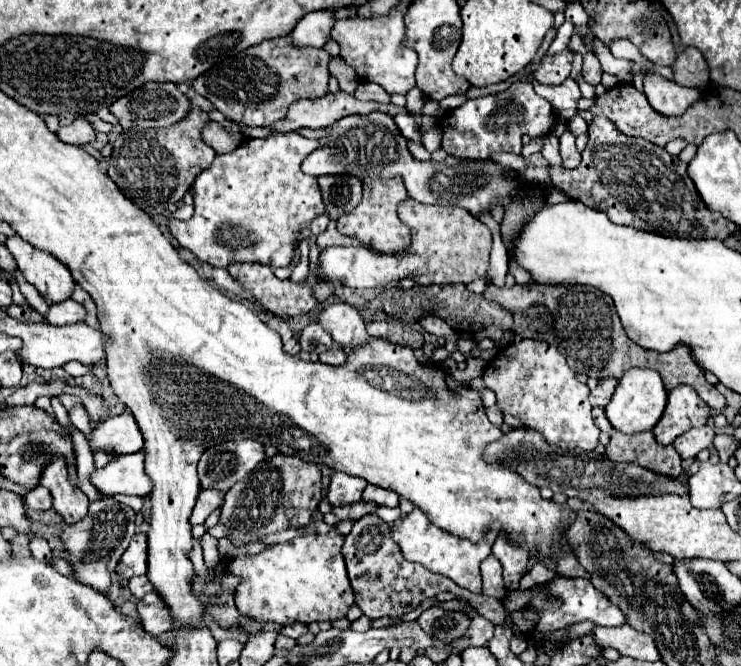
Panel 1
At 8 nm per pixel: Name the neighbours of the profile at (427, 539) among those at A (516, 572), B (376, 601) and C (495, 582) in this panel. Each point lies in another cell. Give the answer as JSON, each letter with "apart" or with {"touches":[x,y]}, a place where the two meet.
{"A":{"touches":[493,543]},"B":{"touches":[429,569]},"C":{"touches":[480,572]}}

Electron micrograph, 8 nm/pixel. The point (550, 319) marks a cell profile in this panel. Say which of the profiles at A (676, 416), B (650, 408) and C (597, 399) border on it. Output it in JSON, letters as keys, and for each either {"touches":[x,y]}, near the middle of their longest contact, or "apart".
{"A":{"touches":[696,393]},"B":{"touches":[650,369]},"C":{"touches":[608,377]}}

